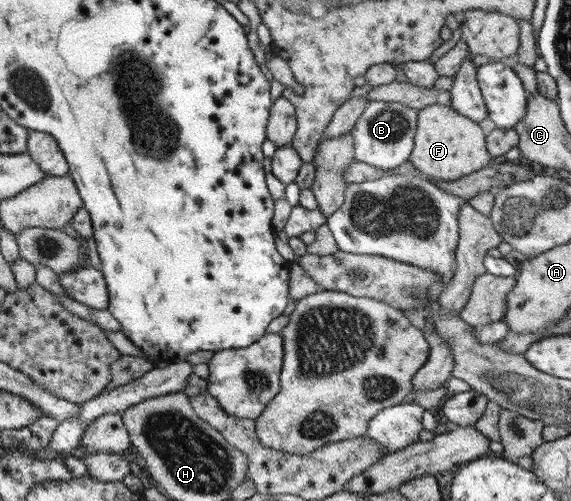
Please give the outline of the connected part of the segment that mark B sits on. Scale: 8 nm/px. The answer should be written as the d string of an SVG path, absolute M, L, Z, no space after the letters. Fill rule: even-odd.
M370 101L352 129L355 160L384 170L408 163L416 131L416 109L396 101Z

